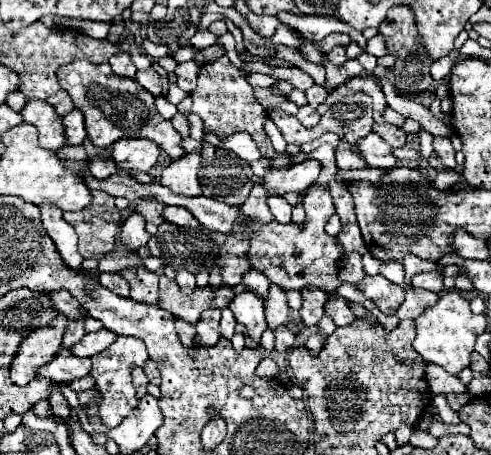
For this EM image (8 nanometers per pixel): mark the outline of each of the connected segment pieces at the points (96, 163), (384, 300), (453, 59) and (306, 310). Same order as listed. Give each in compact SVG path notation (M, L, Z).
M89 159L91 161L91 175L95 179L107 179L115 173L115 163L111 159Z
M367 275L359 283L359 289L387 315L393 315L389 313L389 309L397 309L405 299L405 291L399 285L385 279L383 275L373 275L373 277Z
M453 49L449 55L437 59L437 61L431 65L431 77L433 77L435 81L445 79L445 77L451 73L451 69L453 69L453 65L455 65L457 61L459 61L459 51Z
M305 287L301 291L303 295L303 307L301 307L301 319L305 325L319 325L323 317L323 307L329 299L329 295L317 287Z

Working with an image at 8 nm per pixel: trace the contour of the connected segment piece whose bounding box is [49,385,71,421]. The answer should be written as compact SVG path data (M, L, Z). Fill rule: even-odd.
M55 385L53 387L53 395L49 397L49 405L51 405L51 409L53 409L53 415L55 417L61 417L61 419L69 419L69 415L71 415L71 407L67 405L67 401L65 401L65 397L61 395L61 391L59 391L59 385Z

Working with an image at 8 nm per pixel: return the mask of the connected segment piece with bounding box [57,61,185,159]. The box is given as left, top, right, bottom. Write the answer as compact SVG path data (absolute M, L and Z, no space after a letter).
M73 61L65 67L61 67L59 83L69 91L73 103L77 109L85 115L85 127L87 137L93 139L97 147L109 147L119 139L127 137L143 137L149 141L155 141L171 159L181 159L185 155L185 149L181 145L181 133L171 125L171 121L163 119L155 107L155 97L145 91L135 79L125 79L121 75L115 75L109 67L109 63L89 63L89 61Z

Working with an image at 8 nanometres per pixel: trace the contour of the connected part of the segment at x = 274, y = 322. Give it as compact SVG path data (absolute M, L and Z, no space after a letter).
M277 285L269 287L269 297L265 299L265 317L267 317L267 325L271 329L289 325L289 321L291 321L291 309L287 305L285 291L281 291L281 287L277 287Z

